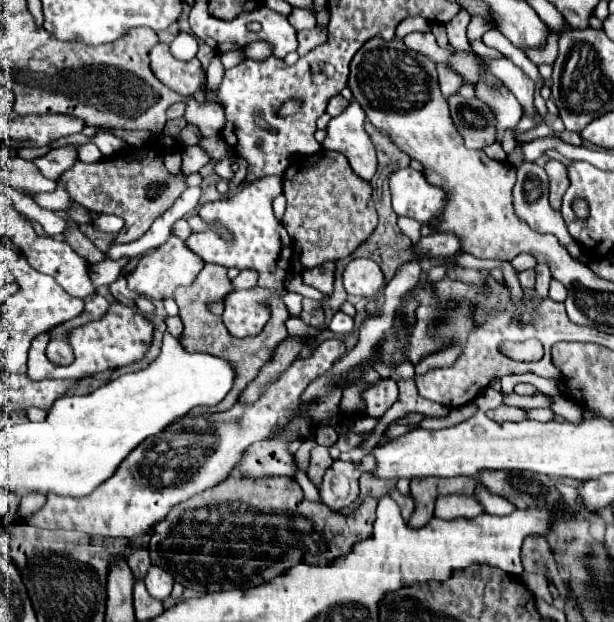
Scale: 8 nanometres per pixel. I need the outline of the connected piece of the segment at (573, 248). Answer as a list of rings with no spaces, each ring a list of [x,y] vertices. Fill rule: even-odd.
[[[526,162],[526,164],[518,166],[518,180],[516,180],[516,186],[514,186],[514,208],[516,208],[516,214],[522,220],[526,220],[532,230],[536,230],[536,232],[548,232],[548,234],[558,236],[558,240],[568,248],[568,252],[574,258],[582,260],[582,248],[568,234],[562,216],[558,212],[554,212],[550,208],[550,204],[548,204],[548,176],[546,176],[546,172],[544,172],[542,166],[538,166],[534,162]]]

